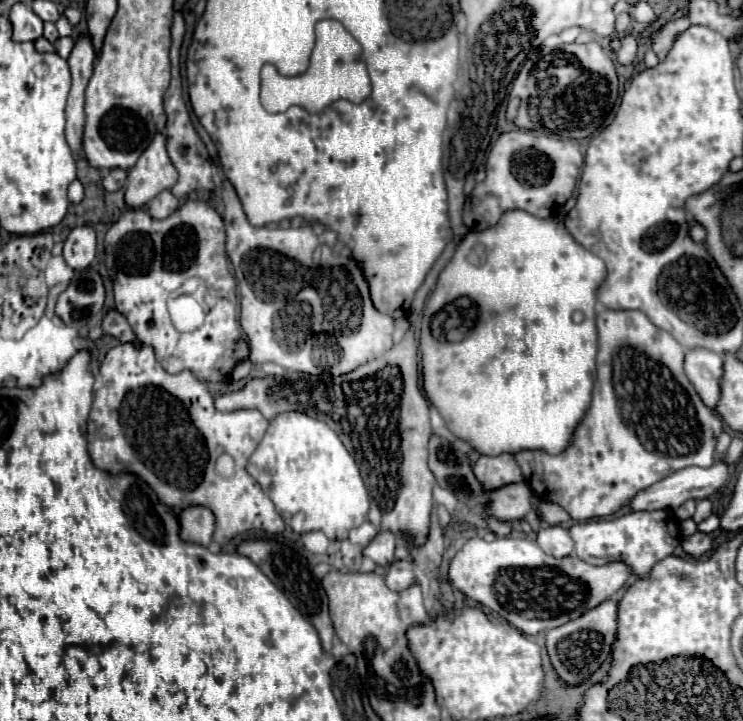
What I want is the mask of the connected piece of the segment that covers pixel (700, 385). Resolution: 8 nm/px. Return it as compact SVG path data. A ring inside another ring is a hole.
M691 347L685 351L685 373L703 403L715 409L719 399L719 379L723 357L705 347Z

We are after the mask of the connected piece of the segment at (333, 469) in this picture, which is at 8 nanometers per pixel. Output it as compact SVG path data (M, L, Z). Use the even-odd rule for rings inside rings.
M285 411L269 421L263 441L247 463L247 473L263 487L283 521L289 523L295 533L303 535L309 531L323 531L329 539L345 539L353 527L359 527L367 519L369 497L355 459L333 429L329 429L325 423L313 423L313 419L305 413Z

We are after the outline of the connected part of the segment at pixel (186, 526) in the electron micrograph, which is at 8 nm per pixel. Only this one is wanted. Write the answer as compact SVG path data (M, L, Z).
M187 507L179 515L181 537L185 541L193 541L199 545L209 545L215 533L215 517L211 509L205 507Z

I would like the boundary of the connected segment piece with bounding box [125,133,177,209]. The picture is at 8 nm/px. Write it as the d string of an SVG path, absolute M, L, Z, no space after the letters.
M157 133L139 157L137 165L129 171L125 203L133 209L145 207L157 193L171 189L177 183L177 169L167 155L167 141L163 133Z

